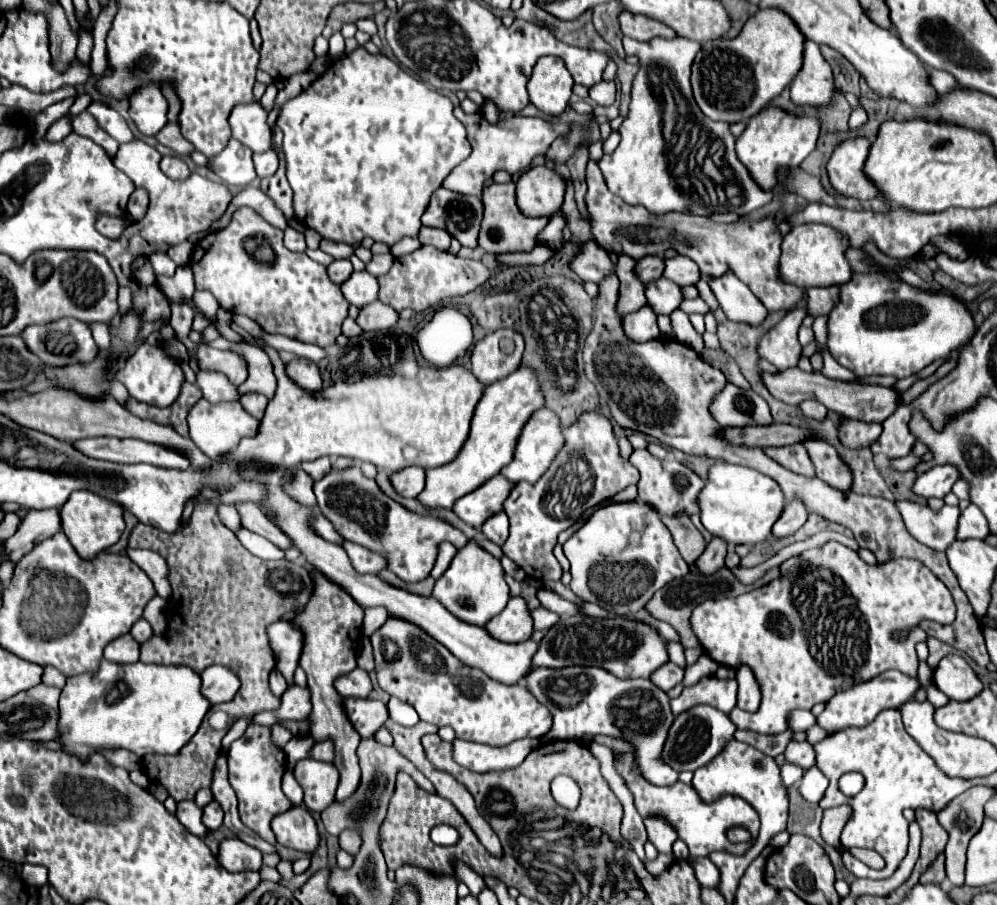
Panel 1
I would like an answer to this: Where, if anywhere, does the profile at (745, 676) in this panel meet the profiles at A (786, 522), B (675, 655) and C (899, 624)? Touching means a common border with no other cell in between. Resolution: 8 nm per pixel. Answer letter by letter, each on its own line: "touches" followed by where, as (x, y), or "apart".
A: apart
B: apart
C: touches (757, 685)

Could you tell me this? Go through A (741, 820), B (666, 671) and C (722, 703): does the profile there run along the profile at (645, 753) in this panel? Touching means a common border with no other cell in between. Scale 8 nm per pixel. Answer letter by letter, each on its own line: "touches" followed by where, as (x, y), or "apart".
A: touches (657, 785)
B: touches (657, 685)
C: touches (670, 708)

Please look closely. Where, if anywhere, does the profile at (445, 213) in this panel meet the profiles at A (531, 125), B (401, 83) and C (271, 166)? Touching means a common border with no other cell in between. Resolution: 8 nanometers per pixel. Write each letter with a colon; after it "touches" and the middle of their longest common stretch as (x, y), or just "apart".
A: touches (459, 192)
B: touches (427, 205)
C: apart

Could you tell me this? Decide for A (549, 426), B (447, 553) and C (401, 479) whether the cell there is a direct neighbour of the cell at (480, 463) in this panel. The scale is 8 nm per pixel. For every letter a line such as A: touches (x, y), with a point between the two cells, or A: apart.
A: touches (519, 436)
B: apart
C: touches (424, 483)

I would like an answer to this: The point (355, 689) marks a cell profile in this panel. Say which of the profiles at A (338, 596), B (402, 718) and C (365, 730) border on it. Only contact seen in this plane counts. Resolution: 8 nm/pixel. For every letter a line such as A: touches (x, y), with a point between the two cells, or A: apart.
A: touches (337, 678)
B: apart
C: touches (355, 697)

